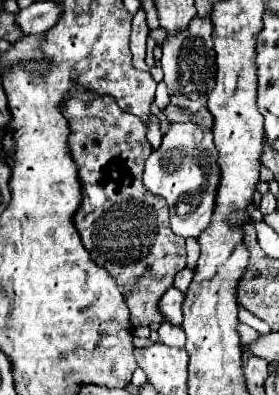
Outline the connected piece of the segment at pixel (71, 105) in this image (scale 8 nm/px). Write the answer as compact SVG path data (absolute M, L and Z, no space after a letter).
M81 85L69 89L61 105L63 105L61 113L69 123L67 145L71 149L71 157L77 165L81 181L83 199L73 215L73 225L83 241L83 247L89 251L89 255L99 267L107 269L117 279L117 287L131 311L131 323L135 327L161 323L163 317L159 315L155 303L159 301L159 295L163 295L163 291L171 287L175 275L187 265L187 255L185 255L185 239L175 235L169 227L167 201L159 195L149 193L141 181L143 163L147 155L151 155L153 151L151 143L147 141L145 125L141 123L139 117L121 111L111 95L97 95Z

